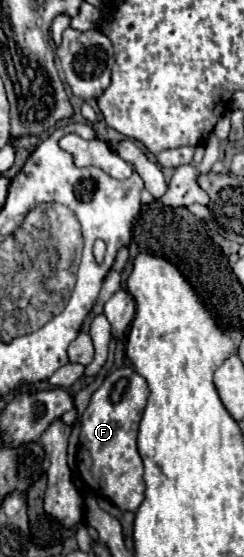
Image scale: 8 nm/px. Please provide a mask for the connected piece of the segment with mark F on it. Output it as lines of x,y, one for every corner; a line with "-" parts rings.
118,368
92,394
92,400
82,414
78,472
96,492
106,496
120,510
130,512
136,512
136,508
142,504
146,490
142,480
142,458
136,448
136,436
148,394
148,384
136,370

